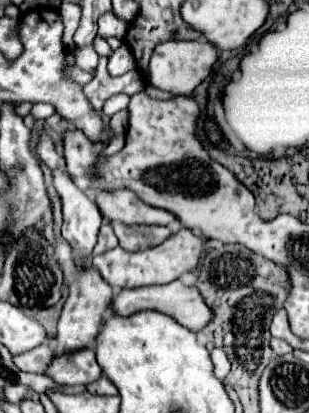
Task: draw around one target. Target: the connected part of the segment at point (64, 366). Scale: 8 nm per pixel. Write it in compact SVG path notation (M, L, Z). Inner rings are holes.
M85 347L65 355L55 355L45 369L45 375L63 385L89 385L99 379L101 367L95 359L95 351Z

